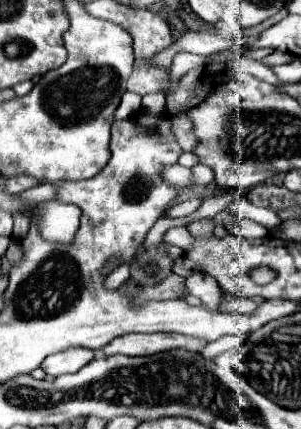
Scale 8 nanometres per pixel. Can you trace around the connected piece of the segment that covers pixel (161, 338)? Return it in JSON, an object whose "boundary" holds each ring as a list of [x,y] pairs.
{"boundary":[[[129,333],[125,337],[117,337],[111,343],[107,343],[101,351],[105,355],[153,355],[159,351],[169,349],[187,349],[187,351],[201,351],[205,347],[205,341],[179,335],[179,333]]]}

